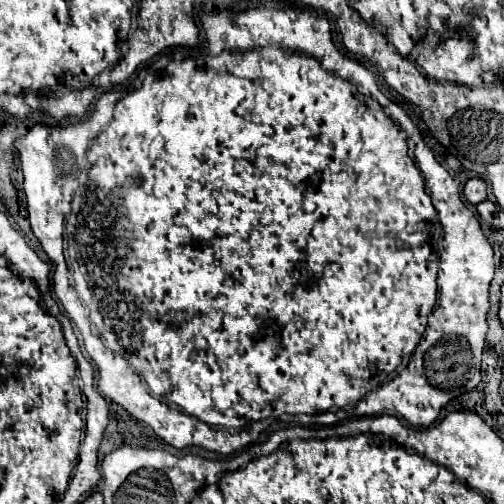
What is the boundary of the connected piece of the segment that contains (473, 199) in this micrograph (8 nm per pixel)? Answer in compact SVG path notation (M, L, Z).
M469 178L465 188L463 188L463 194L471 204L479 204L487 198L485 190L487 190L487 184L485 184L483 178Z

